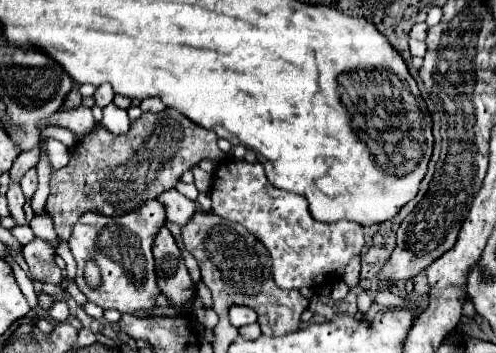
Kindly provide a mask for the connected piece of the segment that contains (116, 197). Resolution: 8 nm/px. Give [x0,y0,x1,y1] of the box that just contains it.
[45,109,223,239]

